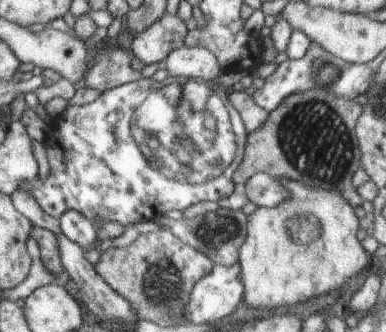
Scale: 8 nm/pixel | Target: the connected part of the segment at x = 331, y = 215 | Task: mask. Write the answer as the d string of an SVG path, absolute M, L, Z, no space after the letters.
M284 176L284 178L280 179L280 182L282 183L282 186L289 191L289 197L286 197L278 206L275 207L258 207L252 214L247 216L247 233L244 239L244 242L242 243L242 246L240 247L239 250L239 265L242 268L242 281L243 285L245 288L244 291L244 302L252 308L276 308L276 306L294 306L294 304L302 304L305 302L305 304L310 305L310 298L314 298L314 296L320 296L320 294L326 294L326 290L330 292L330 288L332 290L336 290L336 288L340 288L340 286L344 286L358 270L362 270L366 264L368 264L368 255L366 254L366 250L362 248L362 244L360 244L360 240L356 238L356 234L358 234L358 218L356 218L356 214L354 214L354 208L350 206L350 203L347 201L347 198L340 192L337 191L336 189L325 189L324 187L311 187L311 186L306 186L303 182L298 182L297 180L294 179L289 179L288 177Z

